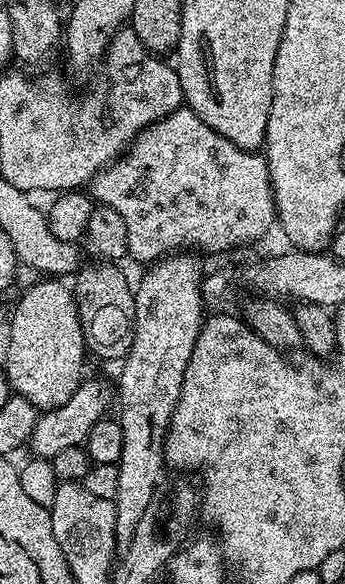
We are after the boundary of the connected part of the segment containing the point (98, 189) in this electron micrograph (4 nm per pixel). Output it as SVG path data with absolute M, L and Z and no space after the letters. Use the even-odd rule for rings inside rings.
M182 108L176 114L169 114L167 117L159 119L158 122L152 122L144 130L140 130L124 153L110 162L100 174L91 179L92 186L92 197L98 203L115 208L115 212L119 212L119 216L123 216L123 224L127 224L128 257L130 259L134 258L137 262L145 262L144 264L156 263L164 256L180 251L182 248L197 248L193 246L217 246L220 242L225 250L231 249L232 246L245 246L248 242L263 237L268 232L269 225L274 225L275 222L273 185L269 179L269 165L266 164L264 157L260 153L244 150L235 144L231 144L231 140L227 140L211 128L207 128L207 124L203 124L203 120L199 120L197 113L188 108Z

